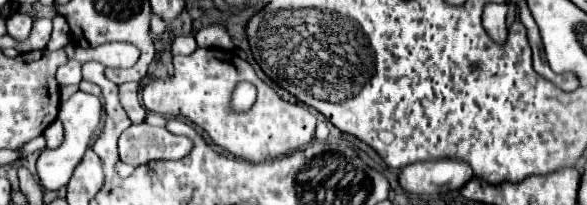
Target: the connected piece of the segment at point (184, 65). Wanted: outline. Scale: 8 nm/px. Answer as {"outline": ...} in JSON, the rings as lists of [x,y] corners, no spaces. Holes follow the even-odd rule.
{"outline":[[[197,48],[189,56],[175,56],[173,68],[175,70],[173,70],[171,76],[153,78],[143,86],[145,108],[155,112],[155,114],[161,114],[161,116],[185,116],[185,118],[189,118],[193,124],[203,128],[219,148],[231,152],[237,158],[243,158],[243,160],[249,160],[249,162],[273,160],[277,156],[285,156],[289,152],[305,148],[315,136],[315,128],[318,123],[315,114],[311,114],[307,106],[293,104],[279,98],[275,89],[255,74],[255,70],[251,68],[249,62],[245,62],[243,58],[239,58],[231,52],[225,52],[225,50],[219,50],[219,48]],[[243,80],[251,82],[257,88],[257,102],[247,112],[233,112],[229,108],[227,96],[231,96],[237,82],[243,82]]]}

